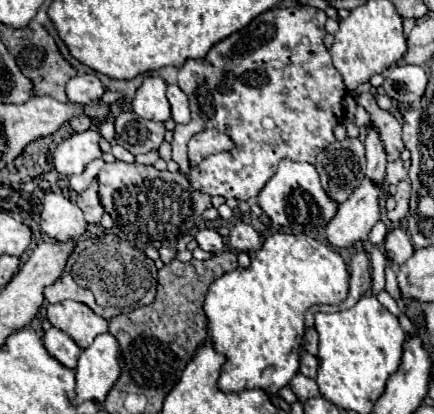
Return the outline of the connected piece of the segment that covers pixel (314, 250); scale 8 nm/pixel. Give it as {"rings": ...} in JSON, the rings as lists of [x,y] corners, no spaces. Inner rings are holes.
{"rings":[[[278,232],[270,236],[264,246],[252,256],[248,268],[236,268],[214,280],[206,294],[204,312],[208,316],[208,332],[214,340],[214,346],[226,356],[226,364],[222,366],[218,380],[220,390],[240,392],[262,388],[270,394],[276,394],[280,388],[284,388],[298,372],[298,348],[302,342],[306,310],[314,304],[340,304],[348,296],[348,278],[350,274],[346,262],[336,250],[306,234],[294,236]]]}

